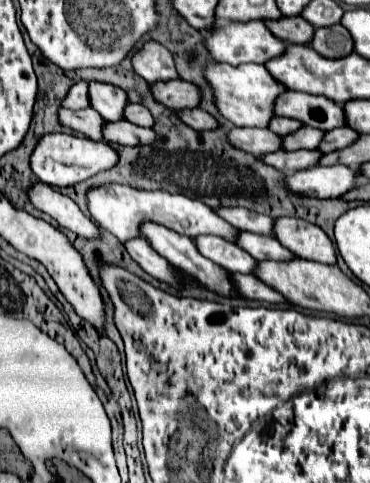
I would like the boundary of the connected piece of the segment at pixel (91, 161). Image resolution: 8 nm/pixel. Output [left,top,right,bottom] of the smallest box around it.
[29,133,117,187]

